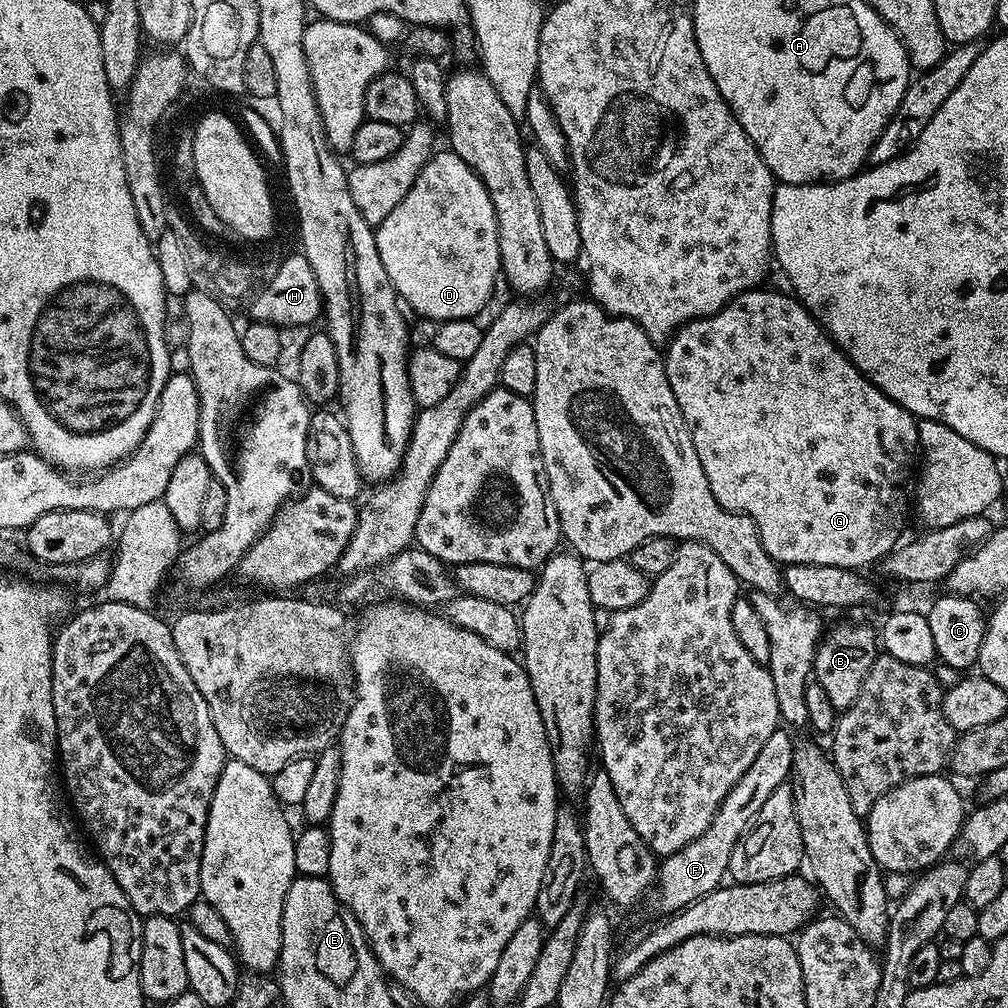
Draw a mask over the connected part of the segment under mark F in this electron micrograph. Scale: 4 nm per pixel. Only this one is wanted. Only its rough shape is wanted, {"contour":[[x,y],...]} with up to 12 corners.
{"contour":[[793,733],[766,738],[710,826],[658,864],[671,914],[728,876],[762,802],[789,779]]}

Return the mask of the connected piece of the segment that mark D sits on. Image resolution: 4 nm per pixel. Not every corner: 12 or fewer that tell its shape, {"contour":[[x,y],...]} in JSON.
{"contour":[[437,151],[375,225],[405,305],[479,317],[502,276],[494,202]]}

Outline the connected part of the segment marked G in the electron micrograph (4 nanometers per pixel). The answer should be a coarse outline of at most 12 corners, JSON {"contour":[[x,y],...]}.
{"contour":[[799,300],[682,325],[706,482],[781,566],[867,569],[917,417]]}

